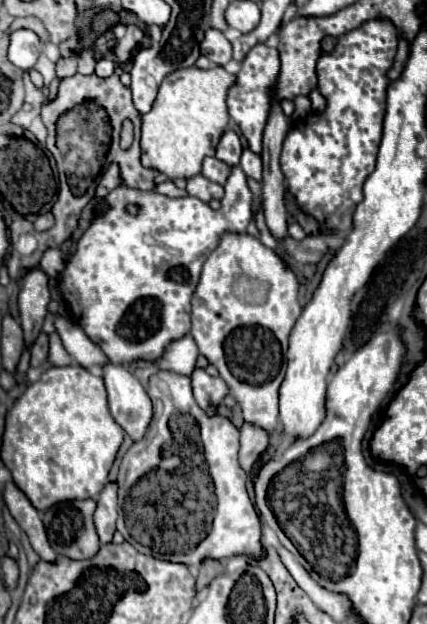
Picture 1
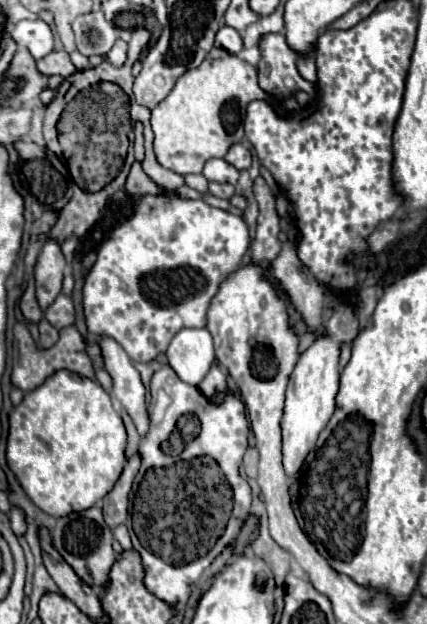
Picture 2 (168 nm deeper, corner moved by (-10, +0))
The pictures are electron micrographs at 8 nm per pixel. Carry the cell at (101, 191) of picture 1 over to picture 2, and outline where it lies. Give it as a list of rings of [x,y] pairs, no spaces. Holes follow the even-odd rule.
[[[133,162],[123,190],[129,192],[129,194],[137,194],[137,196],[141,196],[141,194],[157,194],[157,192],[161,194],[163,192],[163,190],[159,190],[159,186],[155,186],[151,182],[151,178],[147,178],[147,174],[141,170],[139,162]]]

